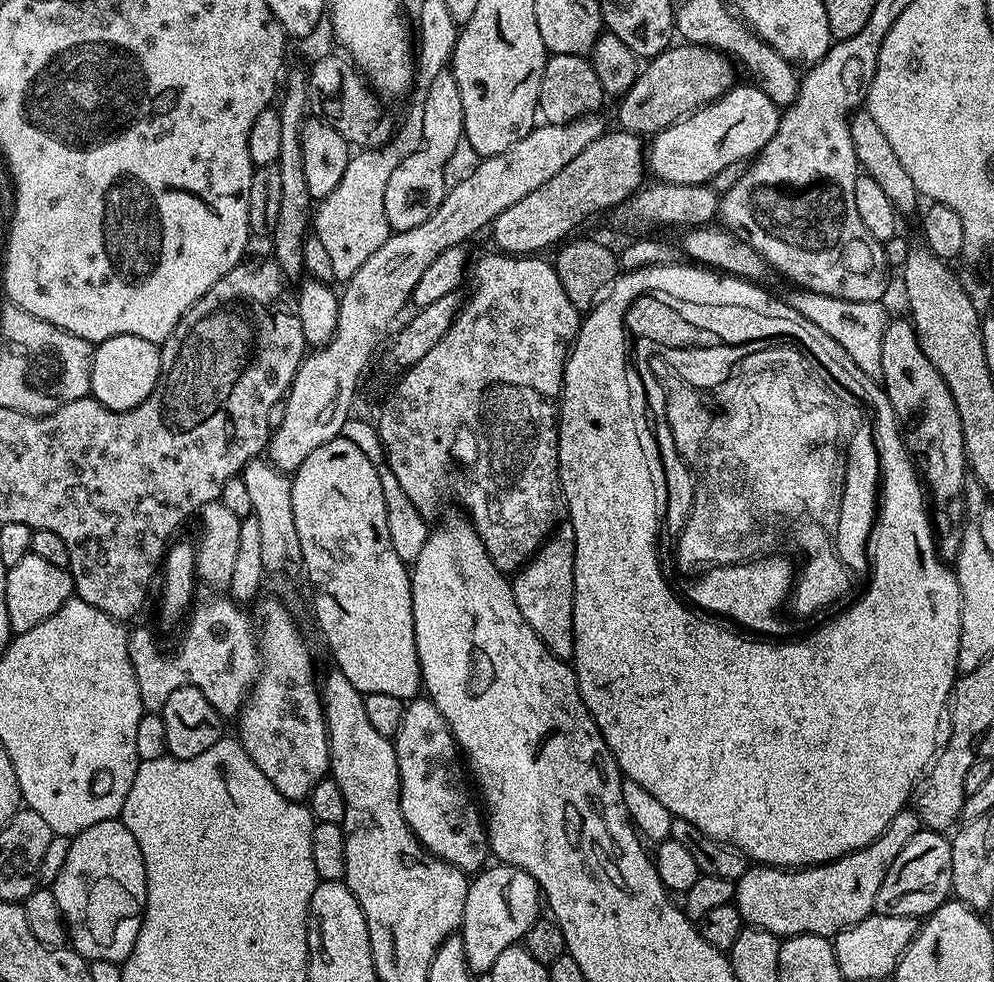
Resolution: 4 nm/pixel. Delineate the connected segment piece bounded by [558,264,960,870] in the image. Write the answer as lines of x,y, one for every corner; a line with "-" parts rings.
658,264
634,269
632,271
621,271
619,275
617,275
607,291
603,293
599,303
581,319
580,331
576,333
576,339
572,341
572,346
568,354
568,361
564,364
564,386
560,394
560,415
558,417
558,427
560,430
558,434
558,466
560,467
560,481
562,482
562,490
564,491
566,516
574,526
574,538
576,539
576,553
574,554
574,650
572,651
570,663
576,674
576,681
578,682
578,690
580,691
582,702
590,710
590,714
594,718
594,722
598,726
598,730
602,734
606,746
612,751
612,756
616,759
616,765
620,768
621,773
623,773
627,779
633,780
642,786
643,790
648,790
650,794
658,798
658,801
662,802
662,805
666,806
668,811
672,812
675,819
685,820
694,826
698,826
698,830
702,830
702,834
706,834
715,840
720,840
723,844
734,846
740,852
744,853
749,861
755,862
760,866
775,866
777,868
795,870
813,864
828,864
831,860
842,858
848,852
870,846
870,842
874,842
874,838
881,836
886,830
886,826
890,826
890,822
893,818
898,815
899,812
905,811
907,804
904,803
906,803
907,800
909,803
914,789
919,785
922,777
927,773
934,757
937,755
938,740
936,744
936,735
940,732
940,719
942,719
943,716
945,719
946,705
953,695
954,685
958,679
956,663
958,662
958,642
960,641
960,587
956,581
956,573
938,555
938,544
934,539
934,524
930,519
929,505
926,503
926,488
922,483
922,477
916,467
916,461
913,460
911,452
908,451
908,445
904,443
904,433
900,431
900,423
896,420
894,406
890,406
890,398
884,393
883,387
881,387
877,381
872,380
863,373
862,370
857,368
849,360
848,356
837,351
837,349
821,335
816,339
816,356
814,356
814,358
805,358
804,361
807,362
812,368
812,371
815,372
817,378
820,379
830,391
845,398
851,398
853,401
855,401
854,399
861,400
866,407
873,408
873,410
876,411
874,427
877,454
880,459
880,503
876,514
876,531
874,533
874,563
871,565
870,579
867,581
867,583
869,582
868,593
866,593
857,604
850,605
841,616
834,617
829,624
822,625
817,632
810,633
805,640
792,640
789,644
775,644
772,640
764,640
763,632
764,628
771,626
772,619
775,618
776,611
780,608
780,603
782,603
783,600
785,603
790,596
790,581
794,576
794,568
792,572
791,566
783,560
783,555
773,554
770,556
762,556
742,564
712,566
707,569
708,576
702,577
700,584
676,584
678,565
674,553
676,551
676,542
680,539
680,528
668,525
664,520
664,511
666,510
666,474
662,470
662,458
658,454
656,435
652,433
648,406
644,402
642,382
639,377
637,377
636,372
628,372
628,364
624,364
624,347
630,343
630,336
626,331
628,306
636,299
636,295
630,292
630,290
636,290
638,286
648,286
648,278
652,278
652,274
656,274
654,270
658,270

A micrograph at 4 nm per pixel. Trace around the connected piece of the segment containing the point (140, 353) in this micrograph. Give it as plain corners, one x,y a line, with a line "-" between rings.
115,336
95,345
90,370
91,395
102,406
125,412
138,406
154,390
160,377
160,350
146,338

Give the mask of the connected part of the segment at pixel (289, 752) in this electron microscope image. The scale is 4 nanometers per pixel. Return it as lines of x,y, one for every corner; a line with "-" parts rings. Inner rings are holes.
279,599
263,600
255,605
254,611
258,621
260,674
249,691
246,707
239,713
238,739
246,754
250,754
254,766
274,782
278,794
304,802
314,786
318,786
330,772
322,692
318,687
318,676
316,680
316,668
312,665
312,652
295,618
279,604

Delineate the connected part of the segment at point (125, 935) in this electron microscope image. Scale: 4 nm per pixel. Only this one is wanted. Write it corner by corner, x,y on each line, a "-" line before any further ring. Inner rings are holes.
119,818
98,822
71,837
71,841
66,862
62,862
62,870
58,870
55,882
50,885
68,928
70,946
89,962
101,960
123,965
134,950
146,906
142,850
138,850
134,834
126,830

